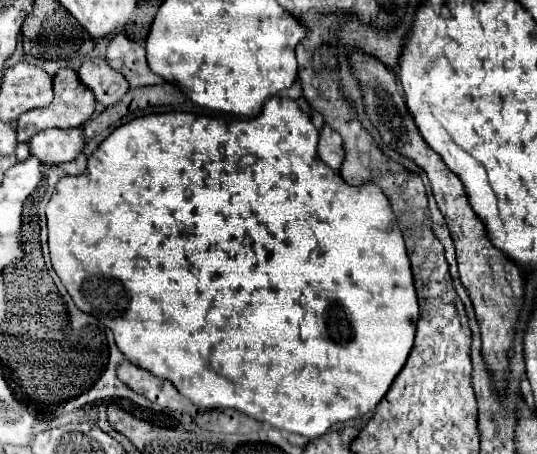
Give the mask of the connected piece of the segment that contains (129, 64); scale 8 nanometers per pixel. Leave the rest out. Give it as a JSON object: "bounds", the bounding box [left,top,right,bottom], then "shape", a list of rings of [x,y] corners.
{"bounds":[106,36,164,88],"shape":[[[116,36],[110,42],[108,52],[106,52],[106,60],[114,70],[118,70],[126,76],[130,88],[154,86],[154,84],[164,82],[164,78],[160,78],[158,74],[154,74],[148,68],[144,44],[138,44],[134,40],[124,38],[124,36]]]}

